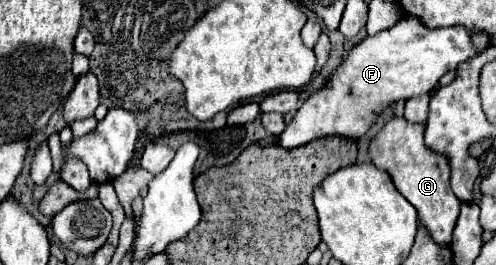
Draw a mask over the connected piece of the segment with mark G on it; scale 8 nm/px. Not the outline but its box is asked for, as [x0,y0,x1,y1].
[370,116,460,246]

